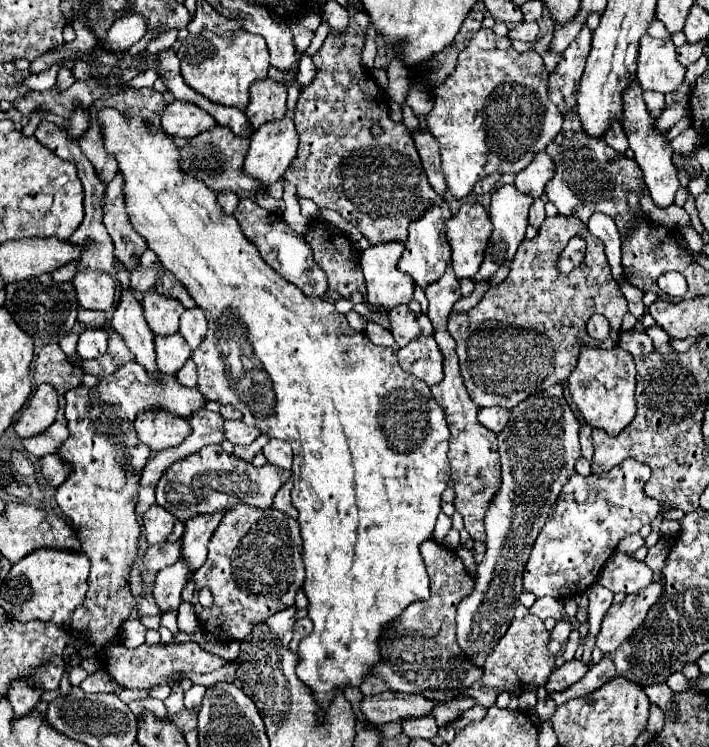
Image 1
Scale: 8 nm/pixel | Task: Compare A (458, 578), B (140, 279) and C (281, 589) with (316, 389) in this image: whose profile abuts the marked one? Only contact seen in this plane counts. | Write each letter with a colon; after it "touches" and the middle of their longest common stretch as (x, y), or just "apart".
A: touches (409, 605)
B: touches (161, 265)
C: touches (301, 552)

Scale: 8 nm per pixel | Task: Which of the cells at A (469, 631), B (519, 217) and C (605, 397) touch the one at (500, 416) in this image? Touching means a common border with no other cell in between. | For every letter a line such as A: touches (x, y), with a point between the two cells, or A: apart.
A: touches (507, 423)
B: apart
C: apart

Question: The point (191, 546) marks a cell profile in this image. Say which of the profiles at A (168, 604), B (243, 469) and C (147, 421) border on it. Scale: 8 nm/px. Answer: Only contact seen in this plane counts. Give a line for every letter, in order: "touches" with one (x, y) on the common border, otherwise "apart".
A: touches (186, 566)
B: touches (204, 514)
C: apart

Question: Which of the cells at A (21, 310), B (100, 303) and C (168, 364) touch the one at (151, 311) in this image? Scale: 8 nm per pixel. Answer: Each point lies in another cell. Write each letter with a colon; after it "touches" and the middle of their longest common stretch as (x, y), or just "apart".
A: apart
B: apart
C: touches (166, 335)

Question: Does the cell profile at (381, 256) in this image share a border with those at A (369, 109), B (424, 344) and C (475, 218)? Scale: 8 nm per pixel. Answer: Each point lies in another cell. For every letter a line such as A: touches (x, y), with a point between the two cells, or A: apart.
A: touches (388, 242)
B: apart
C: apart

